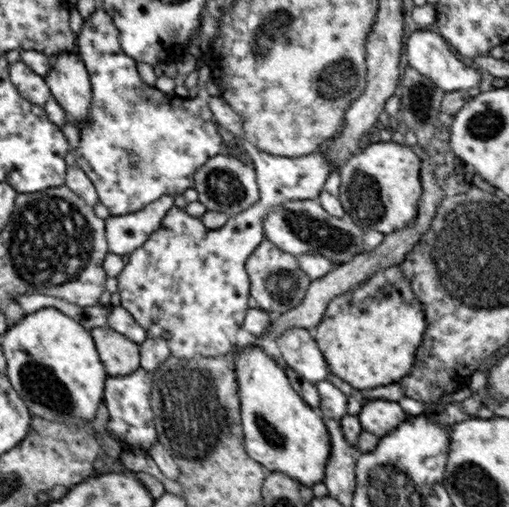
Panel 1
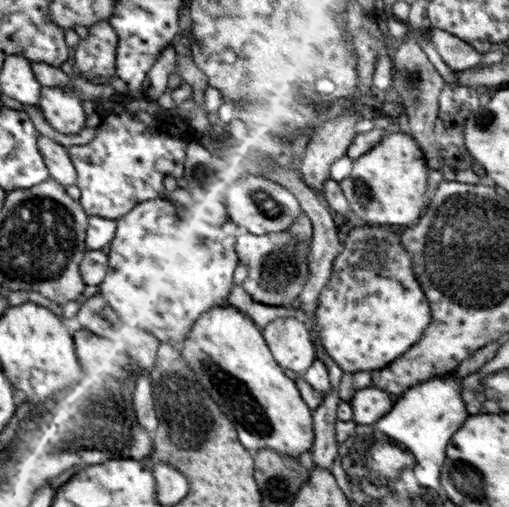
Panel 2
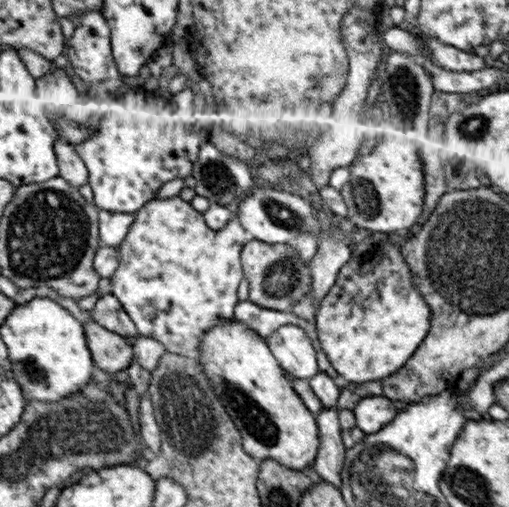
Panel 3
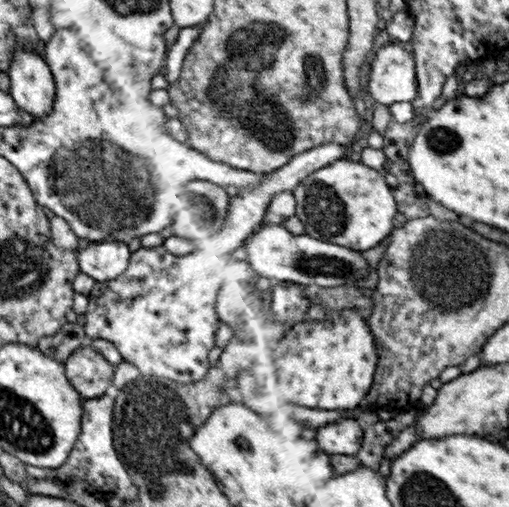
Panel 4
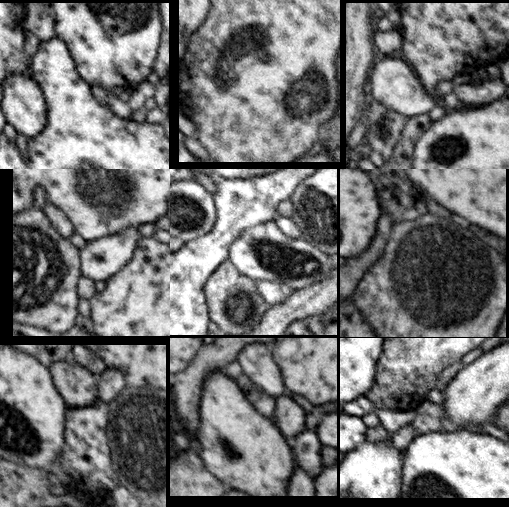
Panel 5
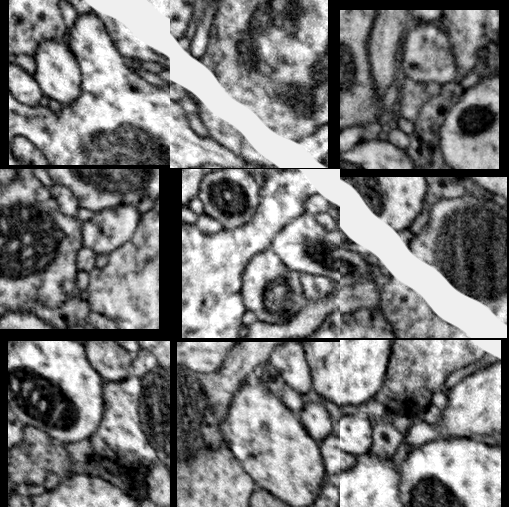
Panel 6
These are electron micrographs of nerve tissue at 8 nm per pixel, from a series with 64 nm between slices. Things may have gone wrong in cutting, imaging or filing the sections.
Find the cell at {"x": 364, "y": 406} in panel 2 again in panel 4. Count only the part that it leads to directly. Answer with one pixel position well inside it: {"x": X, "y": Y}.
{"x": 341, "y": 437}

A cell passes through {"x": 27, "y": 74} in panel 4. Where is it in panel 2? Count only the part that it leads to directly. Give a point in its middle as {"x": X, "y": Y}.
{"x": 63, "y": 110}

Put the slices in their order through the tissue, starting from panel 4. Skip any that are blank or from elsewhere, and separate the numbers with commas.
4, 6, 5, 1, 3, 2

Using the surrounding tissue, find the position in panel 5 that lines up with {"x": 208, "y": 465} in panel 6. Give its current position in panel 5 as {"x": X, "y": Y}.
{"x": 177, "y": 474}

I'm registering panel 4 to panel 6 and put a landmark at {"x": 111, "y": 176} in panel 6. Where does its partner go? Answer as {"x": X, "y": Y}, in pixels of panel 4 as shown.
{"x": 104, "y": 205}

